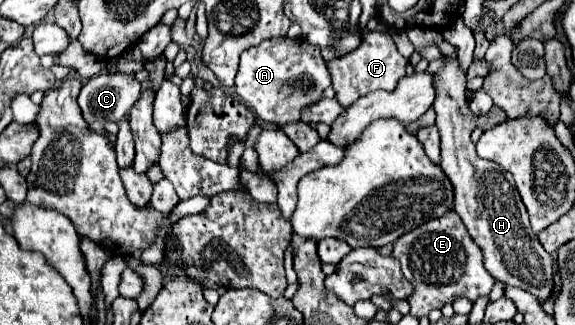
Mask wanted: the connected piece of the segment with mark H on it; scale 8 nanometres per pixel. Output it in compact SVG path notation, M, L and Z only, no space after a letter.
M452 57L436 73L436 127L442 137L442 161L440 167L454 185L454 211L464 221L472 239L480 245L484 253L484 265L494 279L506 285L520 287L536 295L542 303L548 299L554 287L554 259L544 251L536 233L530 229L526 207L516 191L512 173L504 171L498 163L486 161L476 155L470 133L477 127L484 131L492 129L506 120L505 113L496 106L485 116L472 115L466 103L466 77Z

